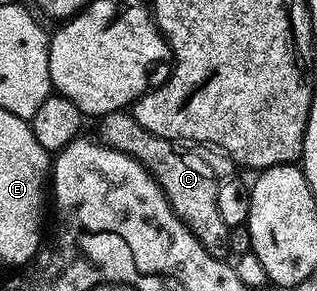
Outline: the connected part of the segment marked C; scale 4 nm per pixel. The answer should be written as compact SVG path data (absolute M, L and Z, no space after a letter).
M132 112L107 113L100 118L96 136L100 144L108 145L110 149L118 149L128 157L134 157L157 181L157 186L173 208L173 213L199 239L201 246L207 252L221 255L226 252L229 244L229 229L219 219L219 203L215 199L219 195L221 177L215 166L209 162L209 157L200 148L189 143L168 141L159 135L151 135L133 118Z

